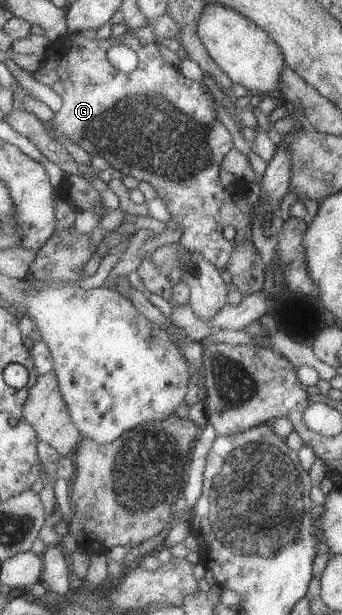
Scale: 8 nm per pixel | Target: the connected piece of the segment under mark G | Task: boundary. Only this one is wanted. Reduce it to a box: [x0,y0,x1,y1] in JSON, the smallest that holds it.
[32,33,252,272]

